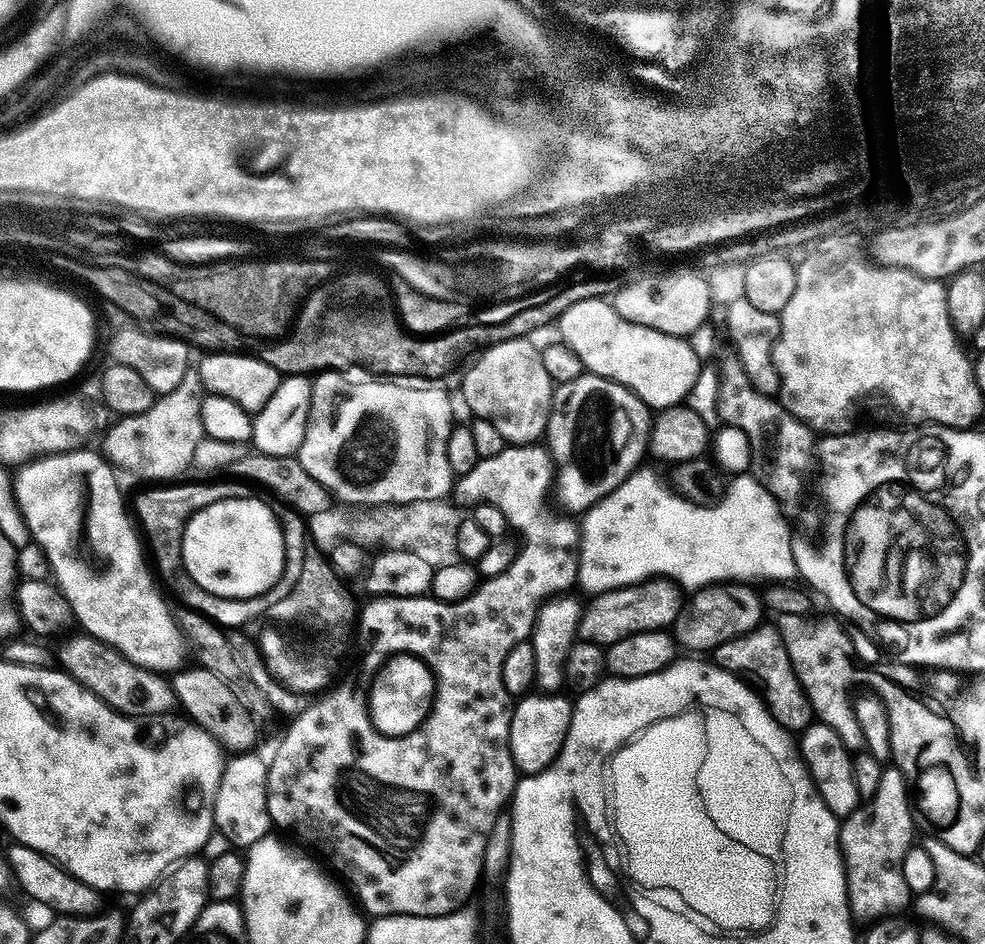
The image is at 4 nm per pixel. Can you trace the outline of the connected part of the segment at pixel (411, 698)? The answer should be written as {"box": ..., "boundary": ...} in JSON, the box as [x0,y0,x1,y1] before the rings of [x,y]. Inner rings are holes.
{"box":[362,658,432,732],"boundary":[[[380,658],[376,666],[362,668],[362,702],[376,724],[386,732],[404,732],[414,728],[426,712],[432,684],[424,668],[412,658]]]}

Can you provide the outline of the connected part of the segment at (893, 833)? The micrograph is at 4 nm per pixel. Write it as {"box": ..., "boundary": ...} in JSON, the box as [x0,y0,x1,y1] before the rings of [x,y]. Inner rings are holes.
{"box":[840,766,914,922],"boundary":[[[888,766],[882,774],[882,782],[878,782],[878,794],[843,817],[840,852],[844,855],[844,871],[848,874],[848,908],[853,921],[879,922],[903,913],[900,911],[907,904],[909,907],[910,893],[902,874],[902,862],[914,844],[912,816],[914,808],[904,775],[899,768]]]}

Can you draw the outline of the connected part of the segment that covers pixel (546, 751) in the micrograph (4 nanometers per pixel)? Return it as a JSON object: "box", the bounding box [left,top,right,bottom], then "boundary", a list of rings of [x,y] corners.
{"box":[508,694,573,776],"boundary":[[[529,694],[515,701],[508,745],[517,773],[536,776],[558,758],[570,730],[573,705],[571,699],[560,695],[564,694]]]}

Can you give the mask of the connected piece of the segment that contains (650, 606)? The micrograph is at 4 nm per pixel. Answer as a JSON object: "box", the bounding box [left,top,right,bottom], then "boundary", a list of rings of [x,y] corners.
{"box":[578,578,682,646],"boundary":[[[644,578],[639,582],[633,582],[625,586],[625,588],[609,588],[601,591],[593,598],[589,604],[581,611],[580,626],[578,636],[581,641],[592,643],[599,646],[609,646],[612,643],[618,642],[619,639],[626,638],[627,635],[638,634],[639,632],[655,632],[657,630],[667,629],[675,624],[676,615],[682,607],[682,595],[671,584],[671,579],[668,578]]]}

